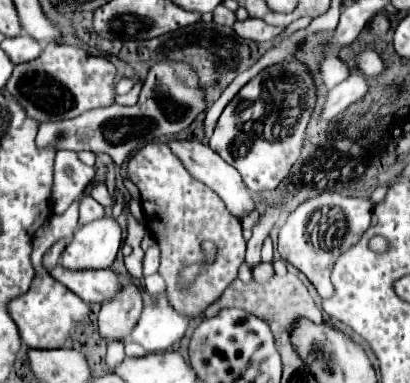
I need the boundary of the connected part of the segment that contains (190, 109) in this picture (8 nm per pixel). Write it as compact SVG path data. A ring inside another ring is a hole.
M161 60L153 64L145 78L145 86L141 88L139 102L135 106L125 108L95 108L73 120L59 122L43 122L37 130L37 148L55 148L55 150L89 150L89 152L105 152L109 154L117 166L125 162L141 144L157 142L167 136L175 136L181 130L189 128L193 120L209 108L209 102L203 96L203 86L199 84L199 76L195 76L195 68L187 62Z

